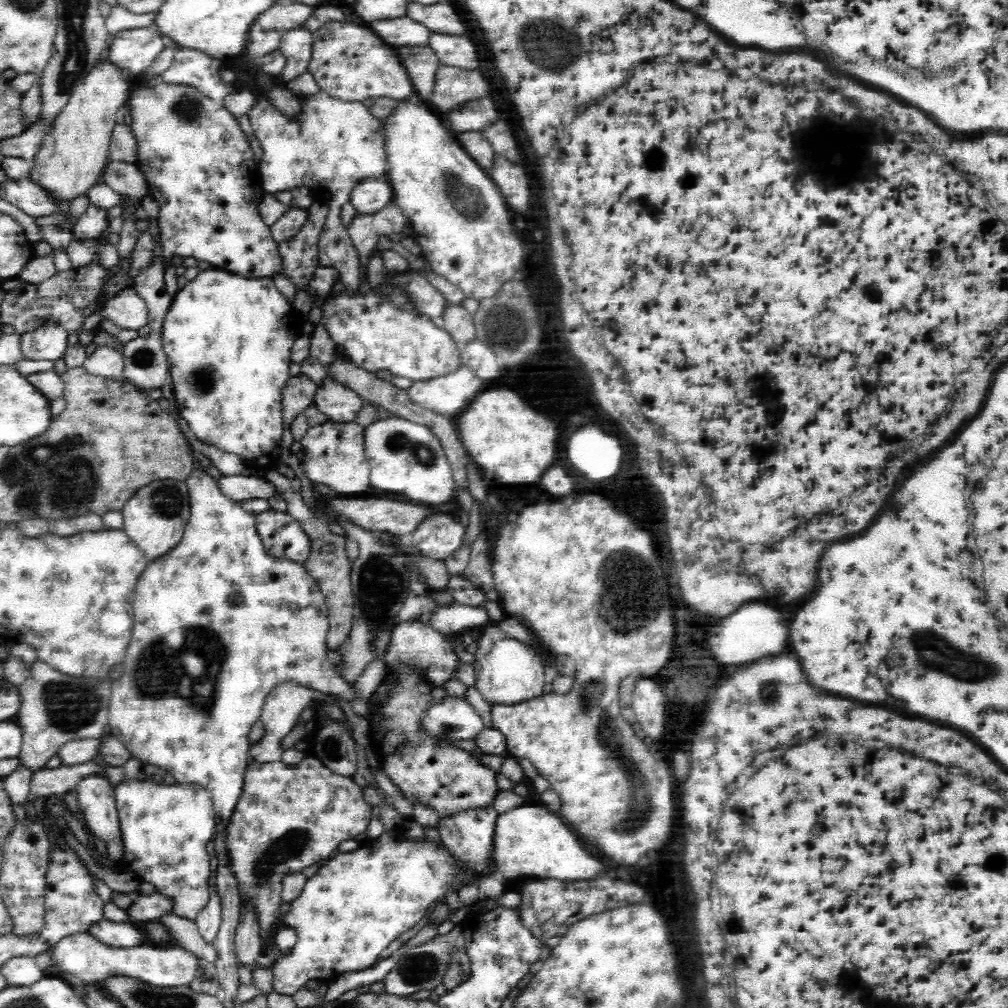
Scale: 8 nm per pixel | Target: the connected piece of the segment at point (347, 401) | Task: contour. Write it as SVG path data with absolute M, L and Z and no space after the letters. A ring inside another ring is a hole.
M327 375L321 387L317 387L313 404L327 416L328 421L352 422L364 401L357 392L348 388L336 377Z

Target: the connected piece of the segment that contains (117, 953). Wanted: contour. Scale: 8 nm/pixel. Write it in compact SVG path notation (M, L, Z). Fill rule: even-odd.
M89 933L66 936L54 946L52 964L64 972L84 980L86 984L108 978L132 978L152 987L189 987L199 972L199 959L181 946L163 947L151 944L130 948L116 948L102 944Z

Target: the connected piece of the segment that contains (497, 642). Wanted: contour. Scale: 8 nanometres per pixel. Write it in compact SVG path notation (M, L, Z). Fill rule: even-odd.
M495 620L488 622L480 634L477 650L474 653L475 684L473 686L488 704L515 705L543 694L545 666L542 656L532 644L524 644L523 641L506 636Z

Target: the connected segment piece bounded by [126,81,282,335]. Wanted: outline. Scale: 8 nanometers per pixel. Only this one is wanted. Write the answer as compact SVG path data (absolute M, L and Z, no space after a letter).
M162 81L156 86L138 85L136 89L132 90L132 94L129 96L126 104L130 106L130 116L132 117L132 123L129 125L132 134L135 136L137 142L137 159L136 164L140 169L140 172L144 175L146 181L148 181L149 195L156 200L159 204L159 215L156 218L159 228L159 243L154 241L154 257L153 262L150 263L148 268L144 268L144 272L140 272L136 278L134 278L131 288L136 291L136 294L140 298L144 299L146 306L148 307L148 326L151 332L155 334L161 334L161 325L164 324L165 314L168 312L169 305L172 302L172 297L166 292L163 276L164 265L162 262L172 262L172 258L178 257L194 257L196 261L204 261L211 264L212 267L227 269L228 272L238 273L243 277L268 277L276 276L281 273L281 257L277 249L277 243L273 239L270 232L270 227L262 220L259 213L259 206L262 202L262 198L265 195L262 188L262 181L259 171L259 165L254 161L254 153L252 152L251 145L248 143L242 129L239 127L238 121L236 121L235 114L232 114L230 110L226 108L220 101L212 100L200 92L200 90L184 83L168 84Z

